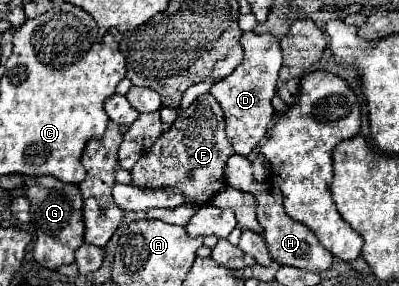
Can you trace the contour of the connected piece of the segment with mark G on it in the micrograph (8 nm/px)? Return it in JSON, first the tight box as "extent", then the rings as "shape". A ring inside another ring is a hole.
{"extent":[24,175,84,269],"shape":[[[46,175],[46,177],[26,177],[24,191],[30,201],[30,227],[36,231],[34,259],[46,269],[58,269],[62,265],[74,263],[74,253],[84,243],[82,195],[78,187]]]}

